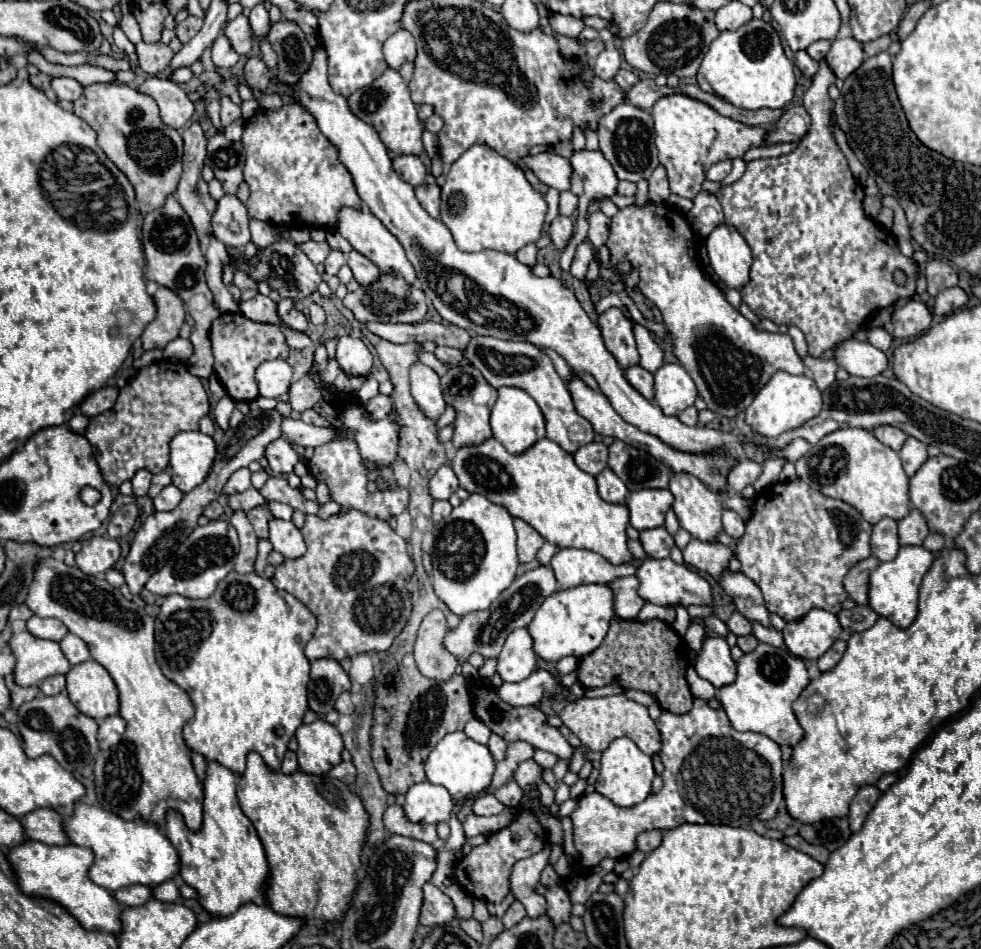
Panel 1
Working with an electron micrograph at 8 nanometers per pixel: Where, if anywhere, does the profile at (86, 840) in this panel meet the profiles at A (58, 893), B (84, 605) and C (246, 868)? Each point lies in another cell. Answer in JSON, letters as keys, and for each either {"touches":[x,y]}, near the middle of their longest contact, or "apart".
{"A":{"touches":[89,866]},"B":{"touches":[128,820]},"C":{"touches":[173,848]}}

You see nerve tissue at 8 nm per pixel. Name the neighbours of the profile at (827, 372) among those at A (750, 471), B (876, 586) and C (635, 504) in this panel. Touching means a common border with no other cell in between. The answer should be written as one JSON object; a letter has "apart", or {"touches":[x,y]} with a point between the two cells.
{"A":"apart","B":"apart","C":"apart"}

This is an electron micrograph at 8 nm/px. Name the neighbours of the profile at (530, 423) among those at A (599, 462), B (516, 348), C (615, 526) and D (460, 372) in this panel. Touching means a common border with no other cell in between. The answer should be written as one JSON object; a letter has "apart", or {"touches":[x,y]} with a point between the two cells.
{"A":"apart","B":{"touches":[533,400]},"C":{"touches":[512,452]},"D":{"touches":[490,412]}}

